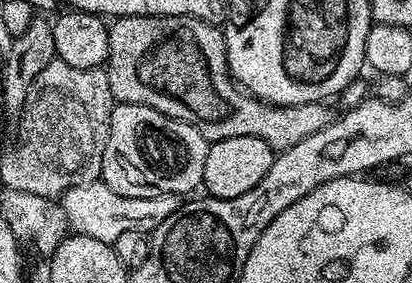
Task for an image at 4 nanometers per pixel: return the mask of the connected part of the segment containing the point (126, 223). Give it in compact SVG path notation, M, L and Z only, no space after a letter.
M103 182L80 184L68 188L59 200L63 214L67 218L70 229L78 236L90 236L104 244L112 244L119 234L126 230L139 230L149 234L158 228L163 221L171 218L175 210L180 208L183 200L180 196L156 196L155 198L127 198L123 194L115 194L111 186Z

